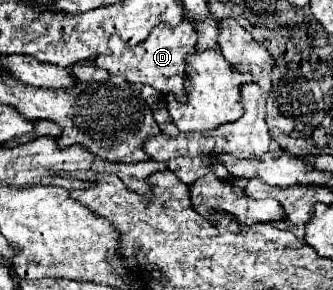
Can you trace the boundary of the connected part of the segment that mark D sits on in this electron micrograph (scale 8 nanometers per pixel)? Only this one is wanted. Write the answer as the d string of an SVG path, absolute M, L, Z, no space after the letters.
M182 20L178 26L166 26L166 24L154 26L150 36L136 46L130 46L126 42L116 42L114 52L98 56L94 64L98 68L108 70L114 76L122 76L132 84L150 84L152 88L164 94L172 92L180 96L184 94L184 78L186 78L184 56L192 54L194 48L196 48L196 30L188 20Z

